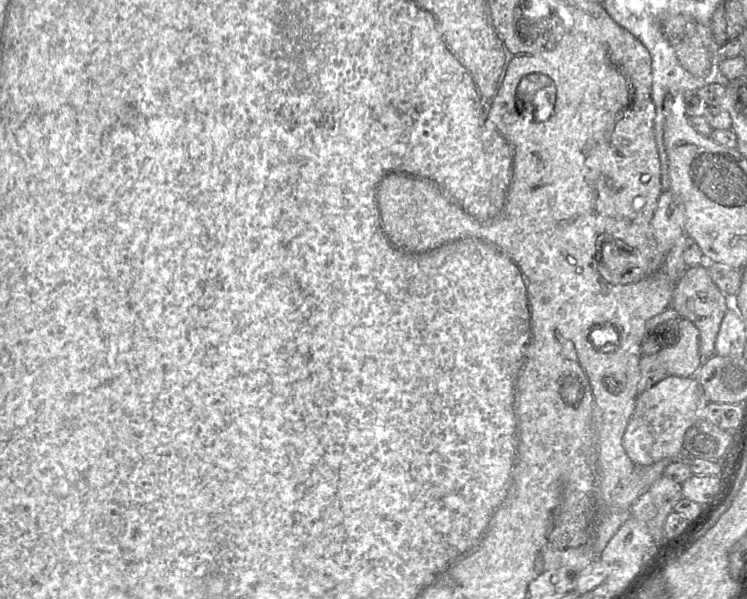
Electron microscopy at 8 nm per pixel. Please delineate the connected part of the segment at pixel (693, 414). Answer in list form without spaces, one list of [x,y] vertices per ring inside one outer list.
[[[668,375],[638,395],[634,412],[623,436],[623,446],[635,466],[652,465],[662,459],[683,455],[683,439],[689,427],[703,418],[709,401],[694,377]]]

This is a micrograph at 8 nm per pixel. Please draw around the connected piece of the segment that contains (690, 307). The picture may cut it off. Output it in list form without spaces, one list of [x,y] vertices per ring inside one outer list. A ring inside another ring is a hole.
[[[706,262],[686,269],[683,276],[674,285],[671,307],[678,312],[681,318],[690,320],[697,327],[699,350],[703,359],[713,356],[720,325],[727,310],[731,308],[731,300],[712,281]]]

